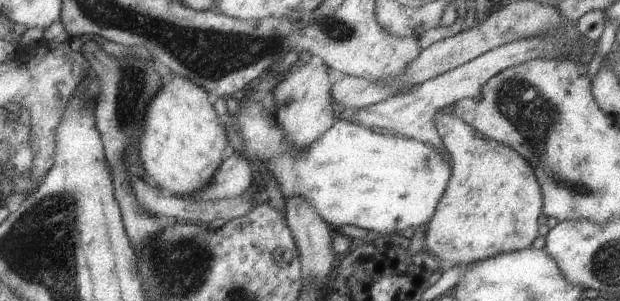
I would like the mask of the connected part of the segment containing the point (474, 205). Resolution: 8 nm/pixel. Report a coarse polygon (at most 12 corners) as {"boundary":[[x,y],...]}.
{"boundary":[[444,108],[425,250],[461,268],[531,246],[528,162]]}

